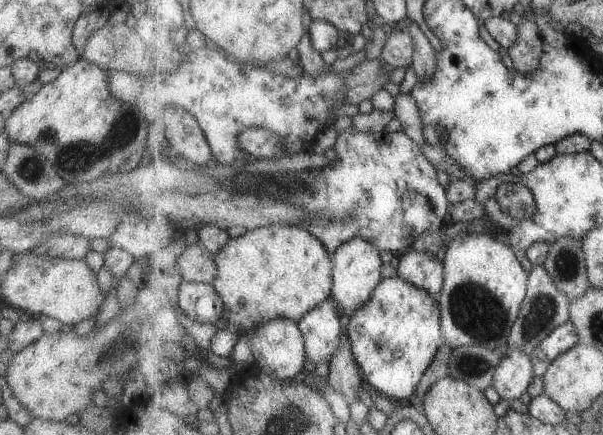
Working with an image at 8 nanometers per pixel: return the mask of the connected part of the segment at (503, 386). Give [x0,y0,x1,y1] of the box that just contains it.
[494,347,536,400]

